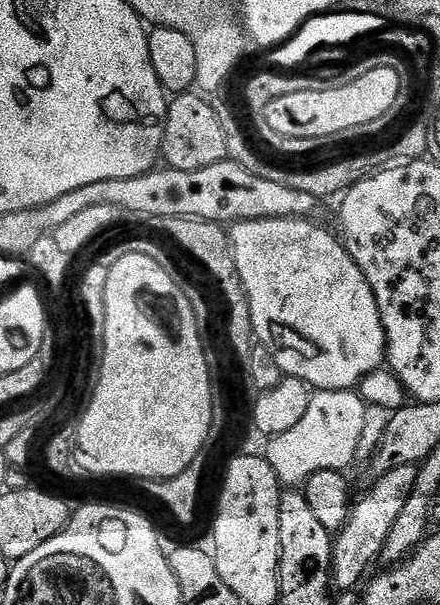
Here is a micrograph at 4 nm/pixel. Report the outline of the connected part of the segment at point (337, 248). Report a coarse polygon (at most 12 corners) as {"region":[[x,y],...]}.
{"region":[[309,220],[233,224],[255,342],[353,390],[385,358],[366,279]]}

